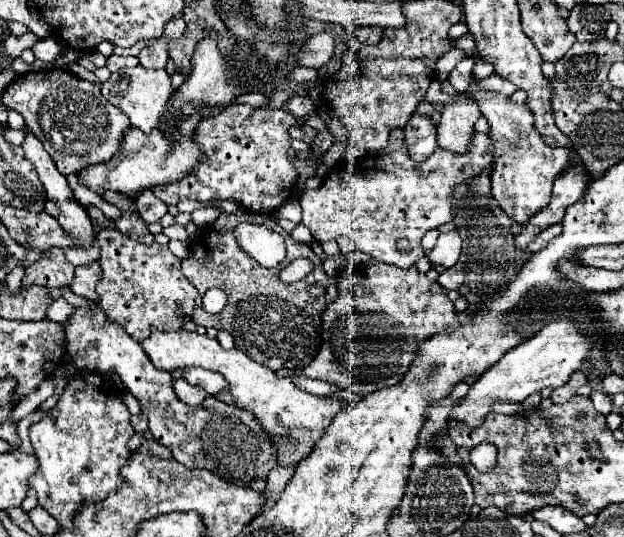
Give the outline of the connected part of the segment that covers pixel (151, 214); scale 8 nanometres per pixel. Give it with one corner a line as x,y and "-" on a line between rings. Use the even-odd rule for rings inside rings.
146,189
136,197
136,207
146,225
160,221
162,215
166,215
166,211
168,211
168,207
154,195
152,189

